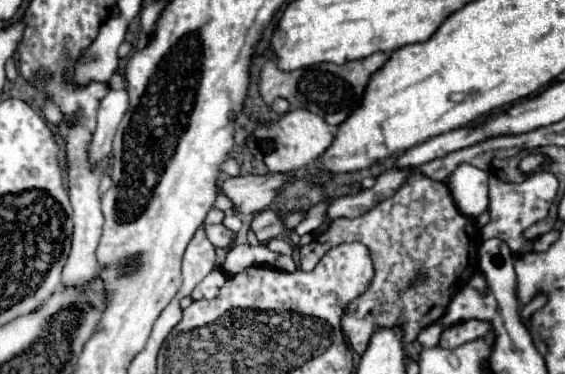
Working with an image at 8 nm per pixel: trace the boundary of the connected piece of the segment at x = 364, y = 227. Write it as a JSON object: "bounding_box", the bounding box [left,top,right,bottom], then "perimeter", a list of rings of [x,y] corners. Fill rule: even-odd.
{"bounding_box":[301,173,481,355],"perimeter":[[[415,173],[391,199],[381,201],[367,215],[357,219],[333,219],[325,233],[301,247],[301,271],[313,271],[331,247],[351,241],[359,241],[371,251],[375,269],[371,287],[359,295],[353,305],[347,305],[341,317],[349,347],[361,355],[377,325],[403,325],[405,341],[409,343],[415,341],[425,327],[439,321],[453,295],[463,289],[477,271],[481,237],[473,221],[457,211],[445,183]],[[417,271],[423,273],[427,281],[411,285]]]}

